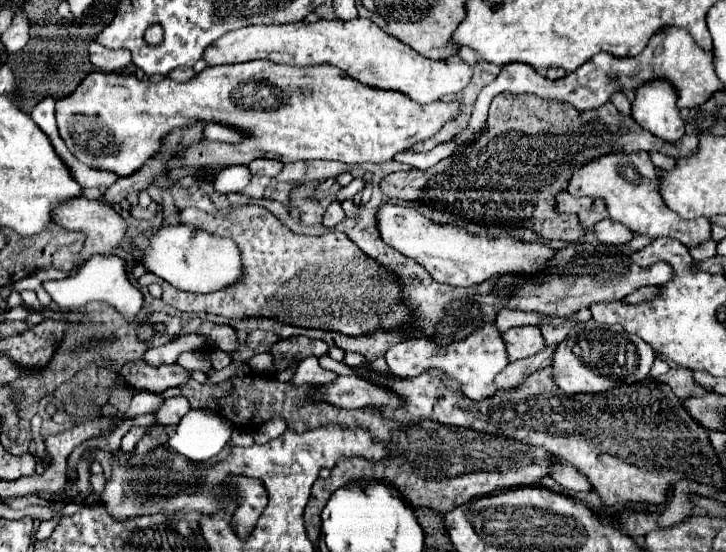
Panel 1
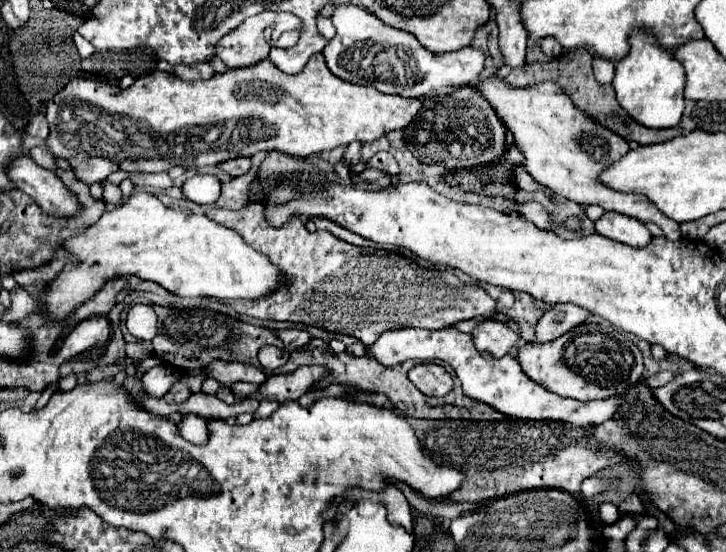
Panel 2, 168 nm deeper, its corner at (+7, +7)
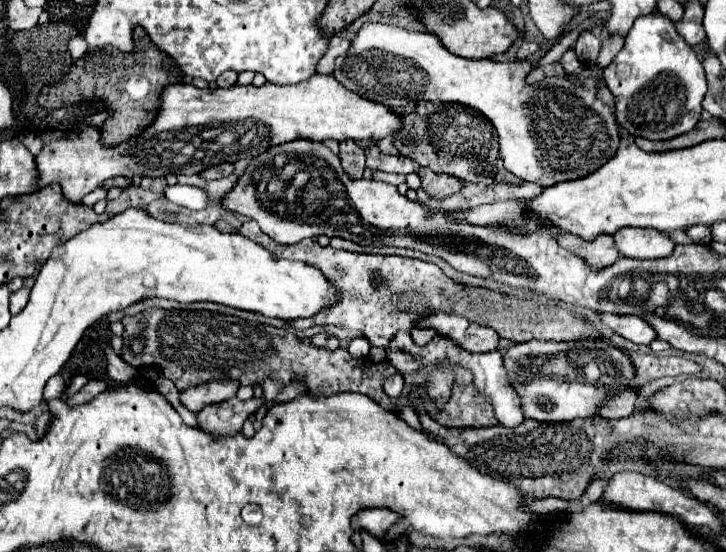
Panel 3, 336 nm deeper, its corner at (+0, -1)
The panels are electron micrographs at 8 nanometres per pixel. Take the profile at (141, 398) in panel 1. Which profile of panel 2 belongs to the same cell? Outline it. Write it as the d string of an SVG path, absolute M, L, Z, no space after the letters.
M159 365L153 367L149 371L145 371L141 375L141 383L143 383L143 395L145 397L153 397L153 399L161 399L179 379L179 371L169 367L169 365Z

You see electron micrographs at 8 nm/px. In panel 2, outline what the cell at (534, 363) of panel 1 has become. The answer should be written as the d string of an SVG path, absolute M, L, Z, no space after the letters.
M571 303L553 305L535 325L535 341L531 341L531 343L539 345L539 343L555 341L569 329L577 327L579 323L585 323L587 317L589 317L589 311L585 311L583 307L577 307Z

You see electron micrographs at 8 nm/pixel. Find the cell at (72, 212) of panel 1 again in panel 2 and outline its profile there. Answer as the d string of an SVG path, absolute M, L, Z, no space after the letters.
M27 155L11 163L11 179L15 179L15 185L55 219L69 221L83 211L77 195L67 189L55 173L39 167Z

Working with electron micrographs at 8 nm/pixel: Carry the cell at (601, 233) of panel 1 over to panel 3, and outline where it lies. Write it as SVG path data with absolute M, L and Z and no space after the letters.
M628 227L614 235L618 251L622 251L624 257L632 259L658 259L666 257L674 251L676 243L662 231L650 231L650 229L636 229Z

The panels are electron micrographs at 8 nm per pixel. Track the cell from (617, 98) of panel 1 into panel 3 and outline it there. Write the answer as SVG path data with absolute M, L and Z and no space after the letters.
M582 33L574 45L574 51L584 65L592 67L592 65L596 65L596 57L600 51L600 39L592 33Z

